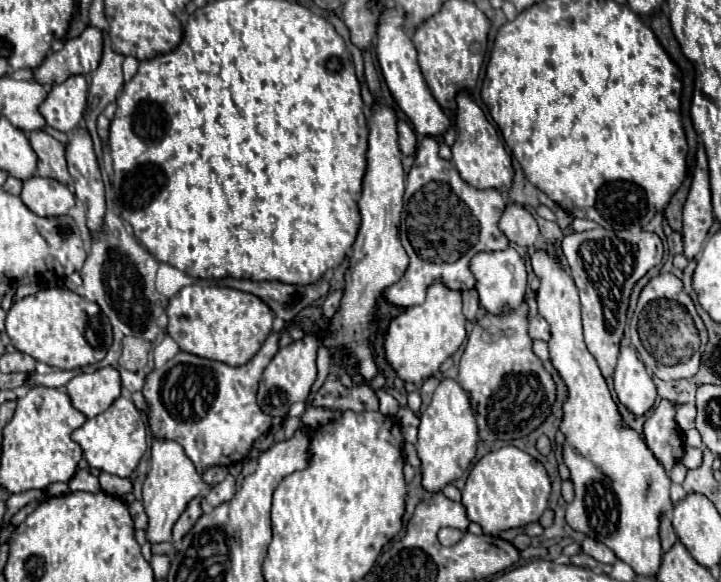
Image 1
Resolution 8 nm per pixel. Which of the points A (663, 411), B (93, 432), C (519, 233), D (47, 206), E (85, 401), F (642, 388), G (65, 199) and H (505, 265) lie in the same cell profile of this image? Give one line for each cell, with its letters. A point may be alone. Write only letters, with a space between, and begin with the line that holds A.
A
B
C
D G
E
F
H

